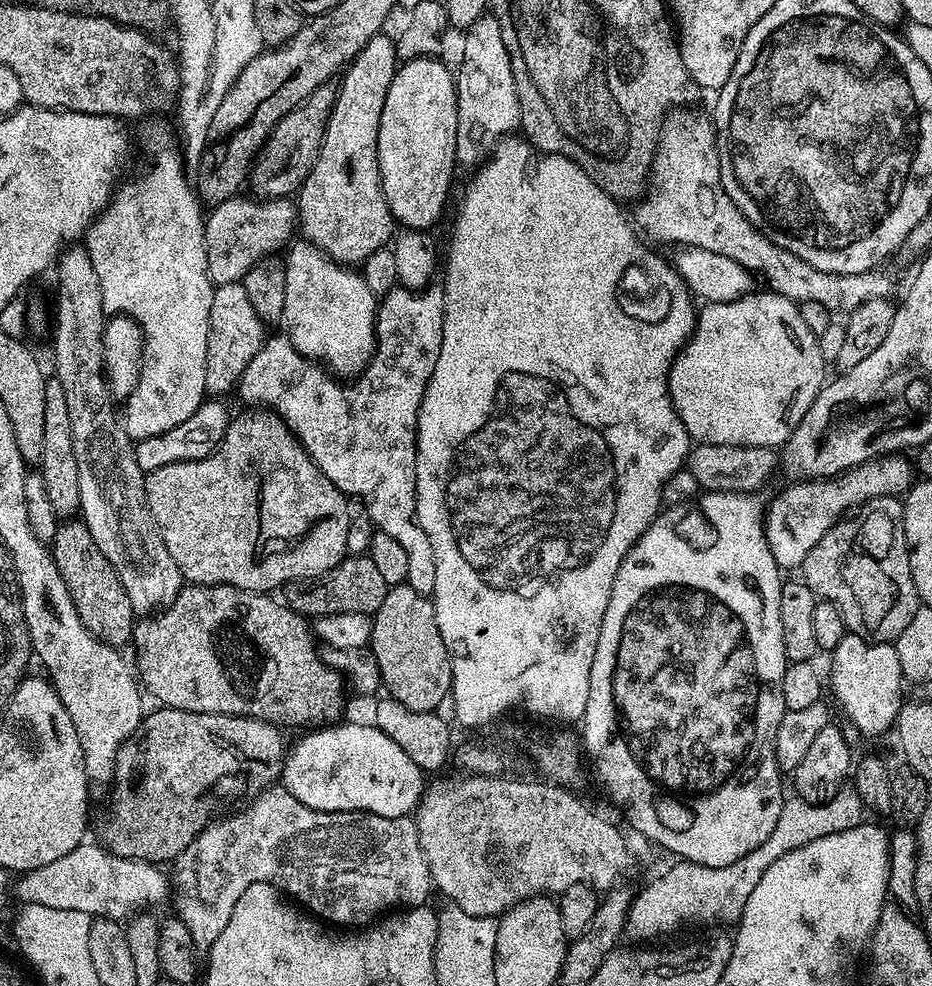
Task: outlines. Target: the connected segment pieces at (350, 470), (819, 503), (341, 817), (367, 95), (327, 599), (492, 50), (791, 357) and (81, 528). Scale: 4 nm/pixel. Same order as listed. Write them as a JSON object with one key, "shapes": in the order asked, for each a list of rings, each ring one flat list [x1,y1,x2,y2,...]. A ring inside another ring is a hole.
{"shapes":[[[397,286,382,297,376,310,376,351,353,388,328,388,329,373,319,363,305,358,284,334,265,339,240,375,238,385,238,393,248,403,245,405,263,406,281,416,320,467,324,479,334,482,337,491,345,497,357,496,364,503,368,520,406,550,406,582,427,597,434,590,434,549,416,521,416,423,430,374,434,374,434,362,438,362,438,350,442,350,444,294,440,290,432,291,420,290,414,294,411,288]],[[900,454,878,456,856,468,849,468,835,478,792,482,785,492,780,492,773,498,772,504,770,500,766,508,768,545,781,569,799,569,806,554,810,554,810,550,818,546,821,538,841,517,859,509,866,501,879,496,899,497,907,493,914,483,914,468,902,457]],[[273,786,268,791,261,792,255,800,251,801,247,807,240,811,232,814,237,814,237,816,232,816,229,820,217,819,215,822,209,823,208,827,198,834,198,838,194,838,194,842,190,842,190,846,186,846,183,854,176,857,174,861,176,877,173,875,170,880,170,896,173,901,176,899,175,915,186,926,186,930,190,932,190,938,198,950,210,949,214,946,214,942,218,942,218,934,222,934,222,930,226,927,226,922,230,922,230,910,234,910,234,902,238,902,238,898,242,898,242,894,246,894,246,890,250,890,250,886,254,886,258,882,272,884,285,897,293,896,293,898,288,898,295,901,297,905,305,904,314,915,321,916,321,918,316,918,319,918,321,921,329,920,329,922,324,922,332,926,368,926,377,917,387,913,389,910,419,909,421,906,427,905,424,903,427,902,428,895,433,895,434,885,432,883,432,875,426,866,424,855,420,849,420,843,416,834,415,819,394,818,391,820,390,818,382,818,381,816,371,816,368,812,315,812,298,802,298,798,290,795,283,786]],[[381,34,370,38,370,42,366,42,366,46,343,69,344,81,338,84,318,162,314,162,314,170,310,170,298,193,298,228,301,233,304,231,303,239,337,264,363,265,374,250,385,247,394,236,394,221,390,206,386,206,386,198,382,194,378,170,378,126,382,122,382,106,386,104,386,94,397,67,395,39,391,35]],[[348,554,329,572,324,572,311,582,293,582,285,584,282,600,294,612,304,618,319,618,340,614,362,614,371,617,382,606,389,590,386,578,382,578,367,554]],[[492,14,479,16,463,33,464,61,455,73,458,130,456,131,456,158,481,161,491,153,498,141,517,131,520,122,520,103,512,73,510,54,502,42,500,23]],[[771,290,763,291,753,291,725,304,705,303,699,309,688,343,676,355,668,375,668,393,693,441,779,449,794,434,798,422,802,422,826,383,826,362,820,354,820,341,804,324,799,303]],[[72,518,61,523,50,541,50,551,62,574,62,582,69,591,74,610,82,620,82,626,106,644,126,644,132,637,134,627,130,600,126,598,126,592,118,582,118,574,112,569,110,562,106,562,102,550,98,550,94,538,90,538,90,530,83,519]]]}

